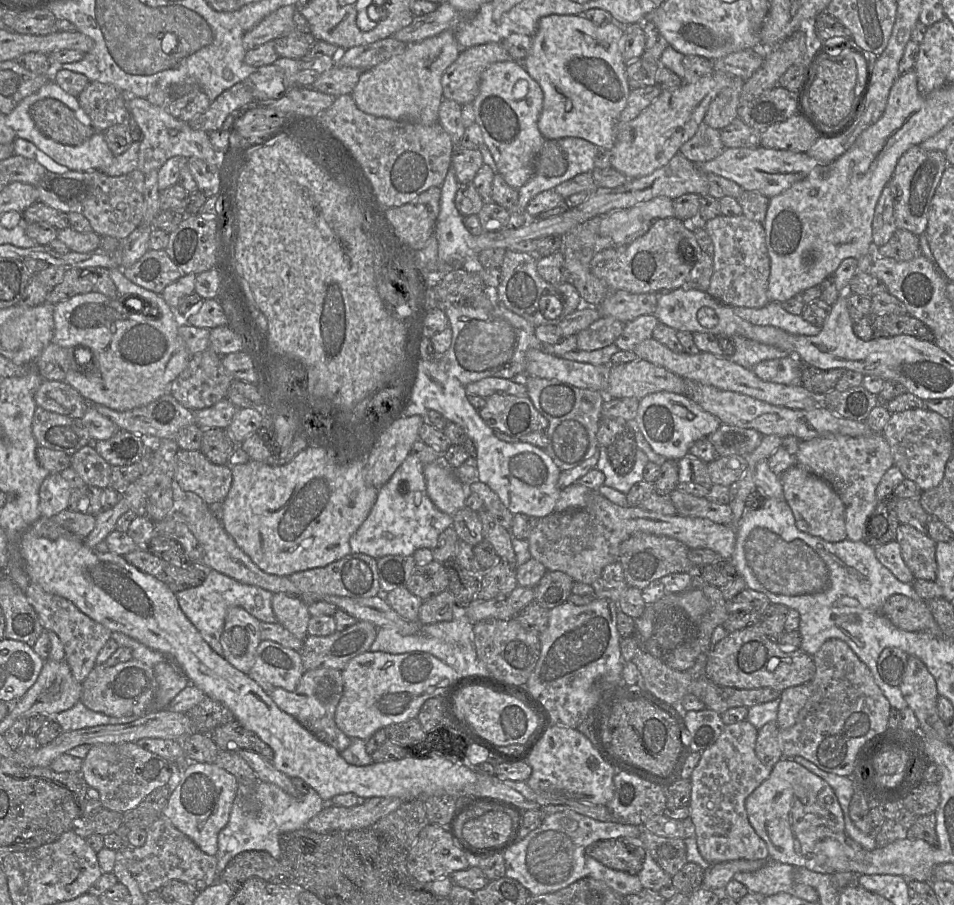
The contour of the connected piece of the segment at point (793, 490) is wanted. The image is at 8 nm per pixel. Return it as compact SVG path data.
M800 466L791 467L779 477L784 499L792 511L799 530L828 542L840 542L847 538L844 505L827 481Z

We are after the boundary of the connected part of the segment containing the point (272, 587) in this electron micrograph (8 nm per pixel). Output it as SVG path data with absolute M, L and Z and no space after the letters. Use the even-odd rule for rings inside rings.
M173 480L174 510L179 511L185 518L187 525L204 550L204 565L216 570L240 583L253 585L268 590L271 593L285 593L300 597L297 587L288 576L277 576L265 573L255 565L236 544L234 539L223 528L222 523L210 511L198 495L192 492L178 491Z

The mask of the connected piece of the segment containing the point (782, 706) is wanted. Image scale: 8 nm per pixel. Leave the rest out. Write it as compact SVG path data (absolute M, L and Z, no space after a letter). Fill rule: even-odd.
M811 681L786 688L781 692L776 719L776 723L780 729L788 729L797 722L799 713L805 706L811 694Z

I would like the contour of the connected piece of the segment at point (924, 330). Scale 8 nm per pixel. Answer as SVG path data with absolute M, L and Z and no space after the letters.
M908 313L873 316L872 330L873 338L909 335L921 340L934 342L934 334L930 328Z

